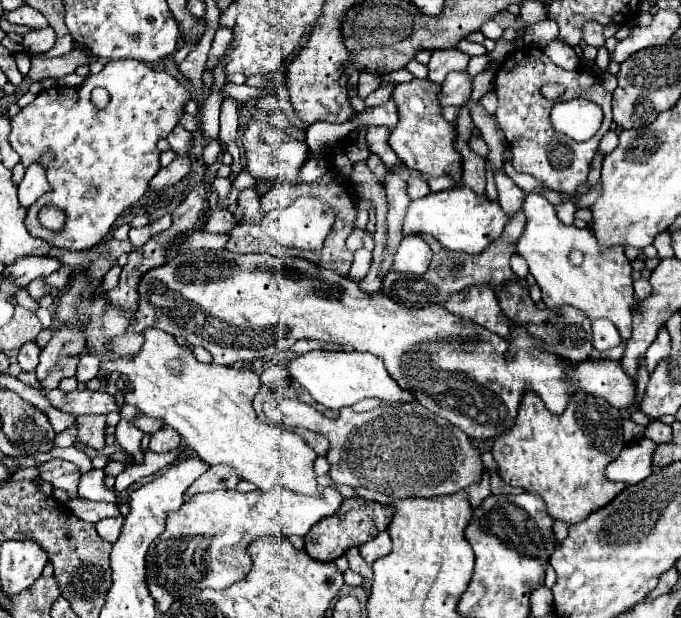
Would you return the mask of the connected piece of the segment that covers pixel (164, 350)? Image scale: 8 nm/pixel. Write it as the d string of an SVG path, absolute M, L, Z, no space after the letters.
M146 329L144 339L142 351L136 357L104 363L106 369L134 383L134 391L124 399L128 405L138 407L150 417L162 417L208 465L226 463L238 469L244 481L254 483L262 491L284 485L294 493L318 497L320 489L314 473L318 455L314 449L300 435L258 421L252 399L262 383L254 371L200 363L188 347L180 347L172 335L158 329Z

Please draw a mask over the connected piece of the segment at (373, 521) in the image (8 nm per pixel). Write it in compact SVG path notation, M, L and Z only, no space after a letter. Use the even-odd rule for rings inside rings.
M344 499L338 513L318 521L310 529L310 533L304 537L306 541L304 551L318 561L334 561L342 557L348 549L360 547L362 543L370 541L374 535L388 529L390 521L392 521L392 507L384 507L376 501L366 501L366 499Z

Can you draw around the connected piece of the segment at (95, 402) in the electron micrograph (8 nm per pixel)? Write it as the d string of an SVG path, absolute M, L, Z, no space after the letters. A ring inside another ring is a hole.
M52 389L46 393L52 407L72 413L72 415L86 415L86 413L102 413L108 415L112 411L120 413L120 407L116 405L116 399L108 395L106 391L74 391L74 393L62 393L60 389Z

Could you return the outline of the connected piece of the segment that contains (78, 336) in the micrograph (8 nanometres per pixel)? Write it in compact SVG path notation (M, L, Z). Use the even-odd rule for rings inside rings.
M62 325L60 329L56 329L40 353L40 363L36 367L38 379L44 379L60 357L80 355L84 347L86 347L86 337L82 337L82 333L78 333L72 325Z

